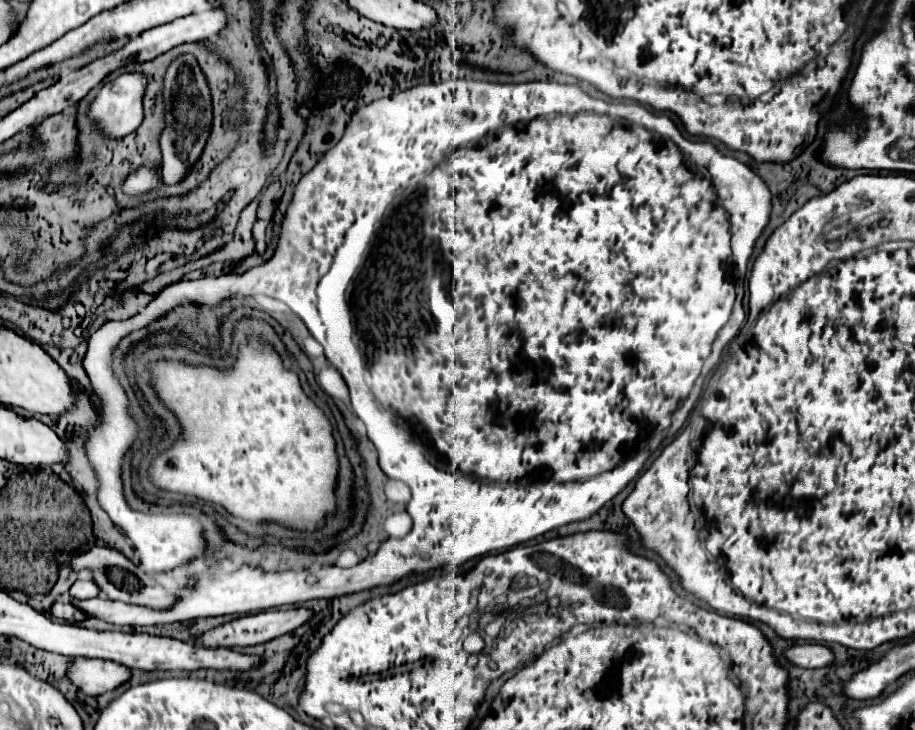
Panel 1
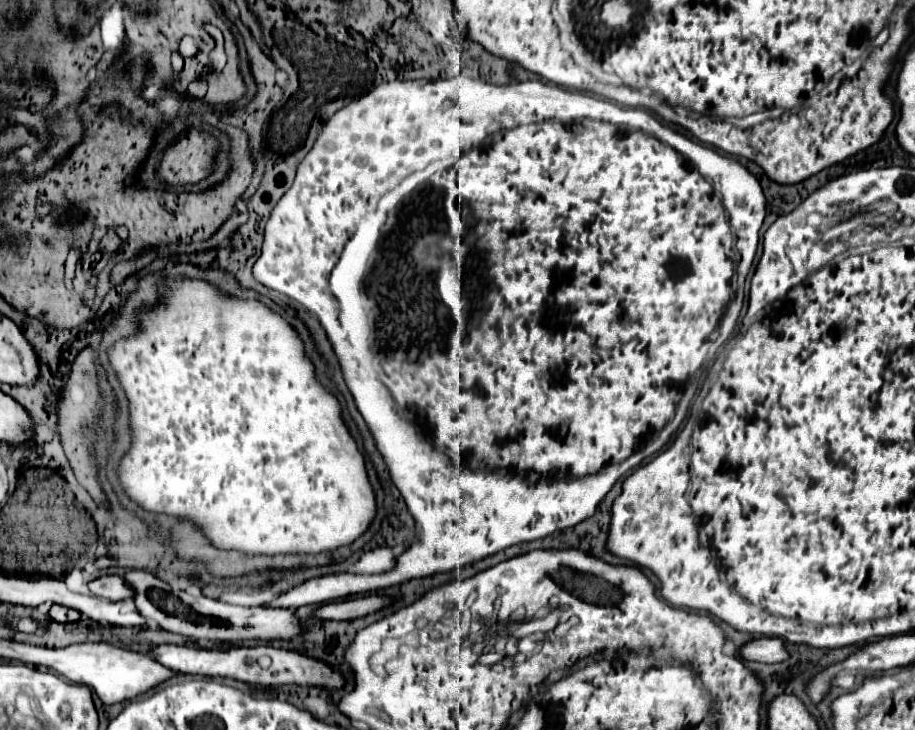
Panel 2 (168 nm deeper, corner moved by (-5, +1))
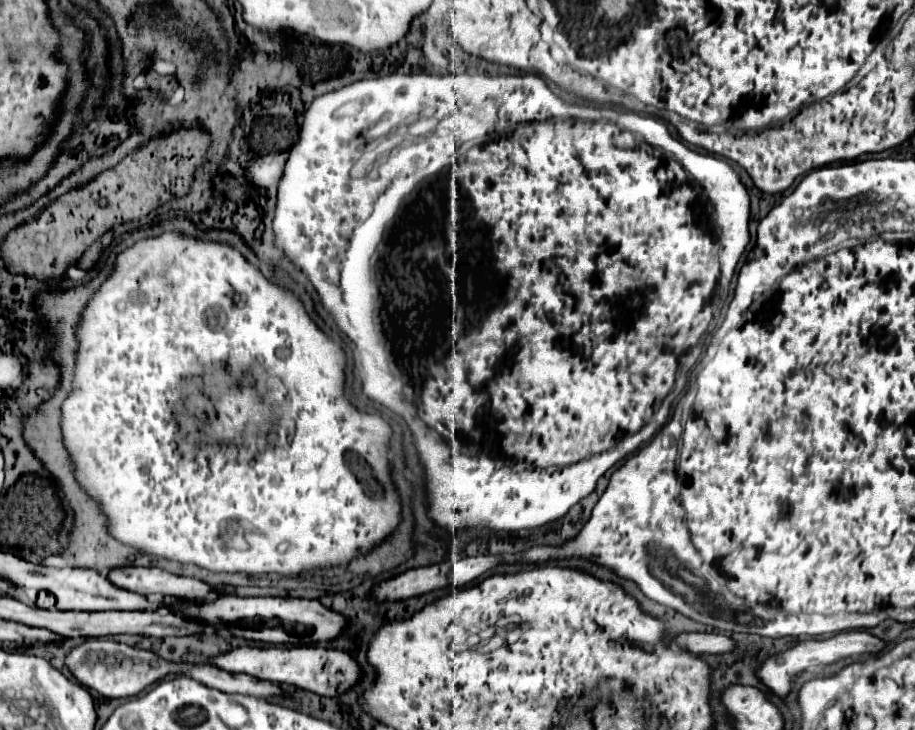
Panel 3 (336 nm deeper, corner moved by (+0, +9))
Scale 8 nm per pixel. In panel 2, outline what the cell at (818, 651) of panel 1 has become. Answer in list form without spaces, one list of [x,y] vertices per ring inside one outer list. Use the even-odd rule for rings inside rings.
[[[755,639],[739,649],[739,657],[745,661],[761,661],[761,663],[779,663],[787,659],[787,651],[779,639]]]

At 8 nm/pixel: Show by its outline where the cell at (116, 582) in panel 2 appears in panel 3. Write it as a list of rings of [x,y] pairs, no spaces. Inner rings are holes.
[[[122,567],[122,571],[110,571],[106,575],[114,585],[136,591],[146,597],[168,597],[168,599],[206,599],[208,593],[214,591],[212,585],[202,583],[198,579],[172,575],[158,567]]]

